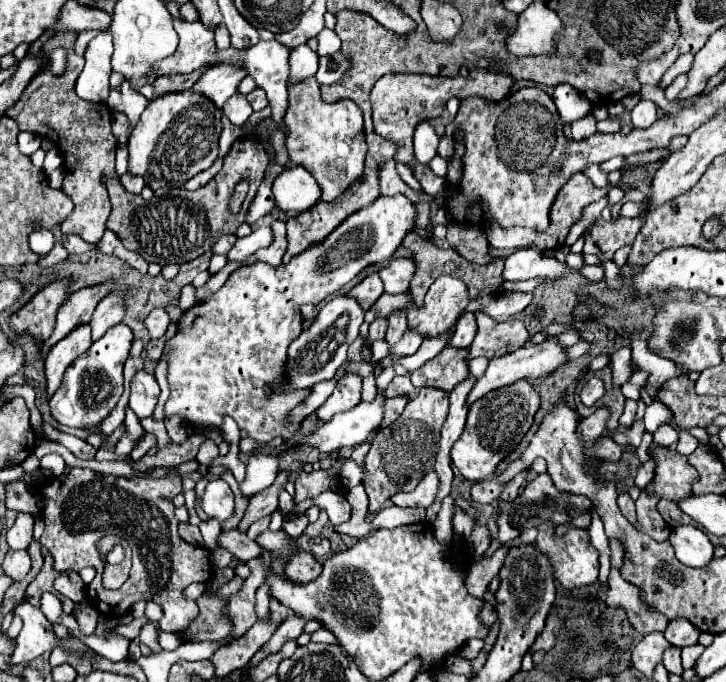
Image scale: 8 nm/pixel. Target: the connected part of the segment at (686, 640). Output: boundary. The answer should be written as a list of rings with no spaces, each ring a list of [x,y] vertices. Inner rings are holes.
[[[677,617],[671,621],[673,625],[669,627],[675,627],[677,629],[677,637],[673,639],[677,647],[685,647],[685,645],[695,645],[697,639],[699,639],[699,629],[689,621],[689,619],[683,619],[683,617]]]

